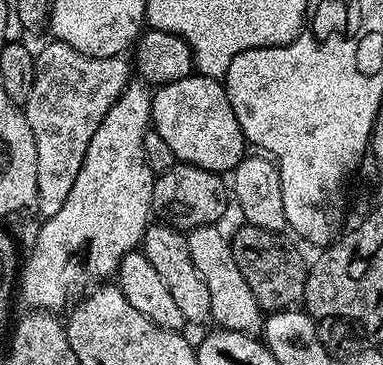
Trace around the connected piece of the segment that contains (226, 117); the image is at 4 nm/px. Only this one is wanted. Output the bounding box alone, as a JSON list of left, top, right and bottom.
[151,74,247,173]

